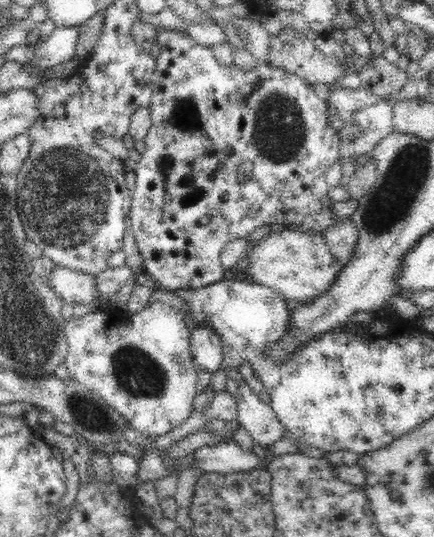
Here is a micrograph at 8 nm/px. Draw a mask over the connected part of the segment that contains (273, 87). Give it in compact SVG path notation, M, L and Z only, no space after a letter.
M157 29L155 43L160 46L160 54L156 59L156 67L152 82L152 98L149 104L151 128L143 142L146 150L139 162L131 167L135 172L136 186L132 192L132 204L128 213L131 219L134 236L139 245L139 253L145 263L144 272L165 291L195 290L211 286L223 280L225 267L221 265L221 250L228 242L248 236L257 228L265 225L282 224L285 229L307 233L321 233L329 230L333 224L341 222L333 215L335 202L329 199L330 187L325 181L325 172L338 161L341 137L327 125L328 105L315 95L314 86L308 85L295 75L295 71L287 72L281 67L259 63L254 70L240 70L234 64L223 66L216 61L210 47L201 46L191 35L185 35L177 29Z

